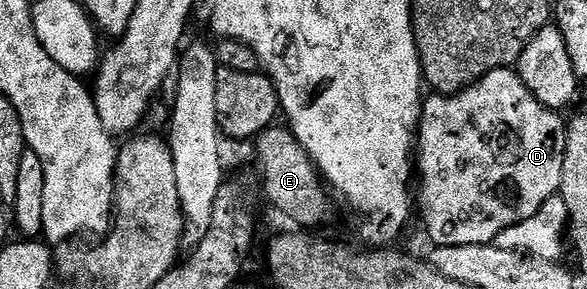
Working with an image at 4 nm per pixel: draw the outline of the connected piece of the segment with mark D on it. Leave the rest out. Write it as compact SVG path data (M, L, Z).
M500 68L491 70L482 80L475 81L470 88L464 88L455 96L443 96L433 94L424 101L421 110L421 126L419 129L419 151L415 156L415 172L421 176L421 189L418 187L415 192L415 204L421 208L421 220L425 223L425 228L429 231L429 236L434 241L436 247L443 246L479 246L480 244L493 244L503 230L531 218L552 196L558 195L561 190L561 179L563 178L563 158L565 157L565 134L567 131L566 121L560 120L558 113L554 109L543 106L527 90L527 86L522 82L513 68Z

